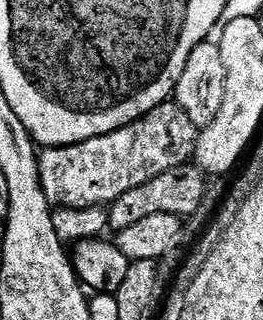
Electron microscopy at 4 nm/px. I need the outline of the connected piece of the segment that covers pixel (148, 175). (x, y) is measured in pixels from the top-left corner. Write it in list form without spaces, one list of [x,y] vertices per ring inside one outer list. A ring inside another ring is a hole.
[[[168,99],[141,119],[112,133],[79,141],[75,145],[52,145],[44,148],[39,153],[41,187],[53,207],[80,209],[98,205],[110,206],[111,202],[121,199],[125,191],[133,191],[133,187],[141,187],[141,183],[149,183],[149,179],[165,175],[165,171],[188,164],[195,156],[195,144],[199,141],[199,134],[200,130],[195,128],[193,119],[189,119],[189,115],[185,115],[183,108],[175,104],[174,100]]]

